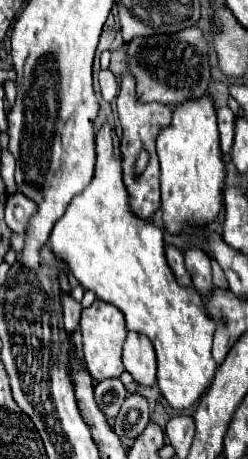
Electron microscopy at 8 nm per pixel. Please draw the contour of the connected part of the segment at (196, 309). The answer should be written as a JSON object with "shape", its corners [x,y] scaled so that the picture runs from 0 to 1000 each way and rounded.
{"shape":[[[415,270],[383,288],[383,322],[391,322],[391,357],[383,383],[367,401],[286,436],[270,462],[222,484],[198,532],[230,566],[262,571],[278,593],[319,610],[343,632],[383,636],[383,645],[415,658],[472,667],[504,684],[512,719],[585,728],[633,767],[633,841],[681,885],[730,893],[762,889],[851,837],[867,815],[867,784],[851,776],[851,745],[867,728],[867,706],[851,702],[827,667],[810,675],[810,645],[770,627],[730,627],[690,597],[665,562],[665,527],[657,505],[617,492],[601,479],[569,479],[528,462],[512,405],[496,397],[484,309],[456,279]]]}

